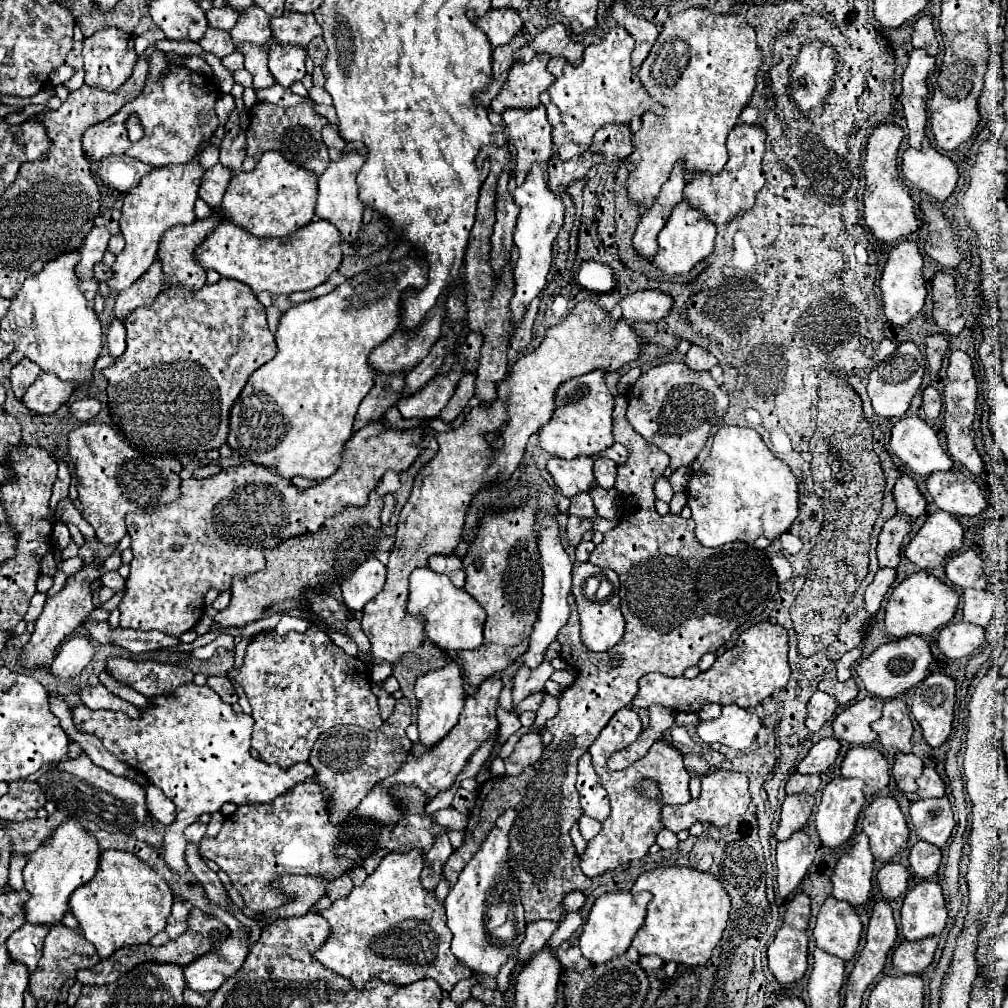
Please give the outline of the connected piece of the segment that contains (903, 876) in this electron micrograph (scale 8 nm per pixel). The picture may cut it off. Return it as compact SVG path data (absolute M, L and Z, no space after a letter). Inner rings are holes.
M886 864L878 870L876 874L878 878L878 886L880 886L880 892L884 896L884 900L892 902L896 898L900 898L906 888L908 888L908 872L902 864Z

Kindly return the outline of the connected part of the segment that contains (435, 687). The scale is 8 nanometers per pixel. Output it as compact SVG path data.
M446 658L442 668L430 670L416 678L414 692L418 698L420 742L426 746L434 746L442 738L442 734L448 734L448 730L452 730L456 726L462 706L464 706L464 684L462 684L462 676L460 676L460 666L452 658Z

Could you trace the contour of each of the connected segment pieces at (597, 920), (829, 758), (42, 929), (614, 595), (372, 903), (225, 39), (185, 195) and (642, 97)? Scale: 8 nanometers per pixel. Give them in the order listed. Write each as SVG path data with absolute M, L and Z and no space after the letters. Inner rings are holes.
M610 892L610 894L600 896L594 902L594 906L592 906L588 918L586 918L582 936L578 940L582 956L586 960L590 960L592 964L604 964L604 962L612 960L614 956L624 954L628 950L634 934L638 932L638 928L644 922L648 902L650 902L648 892L640 892L638 898L630 892Z
M824 738L818 744L814 744L810 748L810 752L806 754L806 758L798 764L798 772L800 774L814 774L820 776L824 770L828 770L840 750L840 742L836 738Z
M28 922L22 928L18 928L16 932L12 932L10 938L6 940L10 960L24 964L28 968L28 972L32 972L40 960L42 942L44 942L48 930L50 930L48 926L32 926Z
M576 562L572 572L572 594L576 596L580 626L582 626L582 642L592 652L608 652L612 650L624 634L624 618L620 612L620 596L618 596L618 576L614 570L598 568L590 562Z
M410 850L406 854L388 854L382 858L378 868L366 878L364 884L354 886L346 898L338 898L330 908L322 910L320 916L330 924L330 936L314 952L314 958L328 970L350 980L352 986L364 986L368 978L380 976L386 982L412 984L422 978L432 978L440 984L442 990L452 990L456 982L472 976L472 970L464 966L450 950L452 932L446 926L446 912L434 898L434 894L424 892L420 886L422 872L422 850Z
M208 28L204 38L200 40L200 46L206 52L212 52L218 58L224 58L228 54L234 52L234 44L232 44L232 36L226 30L218 30L218 28Z
M198 160L184 164L184 166L164 166L152 170L148 176L140 180L136 188L132 188L122 206L120 218L120 234L126 240L124 250L116 256L112 266L114 276L106 282L110 292L122 292L124 288L132 286L156 260L156 250L160 244L162 234L178 224L192 224L196 222L194 202L198 198L198 186L204 170L198 166Z
M616 26L608 30L608 34L598 44L592 44L584 50L582 62L578 66L572 66L560 58L552 58L548 62L548 72L556 80L554 86L540 94L540 101L552 120L552 138L560 160L570 160L584 154L594 132L598 132L604 124L630 124L632 118L652 110L654 102L648 98L630 66L632 48L632 36L624 28Z

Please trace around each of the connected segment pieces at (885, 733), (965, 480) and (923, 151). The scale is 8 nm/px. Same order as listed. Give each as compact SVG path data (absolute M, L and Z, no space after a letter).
M892 698L884 704L882 718L872 724L872 730L878 734L878 740L882 748L888 754L896 752L910 752L910 738L912 738L912 720L910 720L910 710L904 700Z
M960 470L930 474L926 488L934 504L952 516L976 516L986 508L980 486Z
M928 140L922 142L920 150L908 148L902 154L902 172L912 186L934 196L938 202L946 202L958 182L956 164L932 148Z

